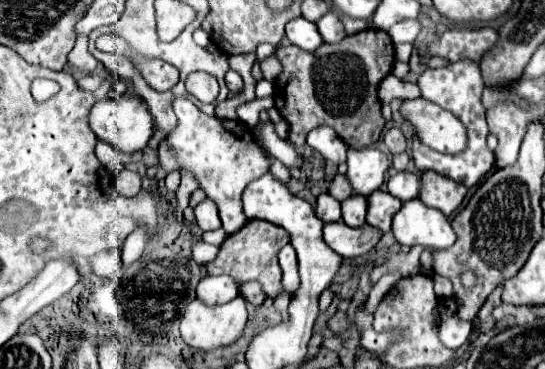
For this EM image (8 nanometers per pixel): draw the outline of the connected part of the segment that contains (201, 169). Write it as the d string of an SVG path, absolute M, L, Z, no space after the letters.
M176 99L174 113L178 117L178 123L158 145L160 167L166 173L182 169L192 171L192 175L196 175L198 179L198 187L204 189L208 199L212 199L218 205L224 231L228 235L236 233L246 223L240 199L242 191L252 179L266 173L266 165L270 169L268 153L256 143L252 129L238 119L210 117L204 111L200 111L190 99Z

